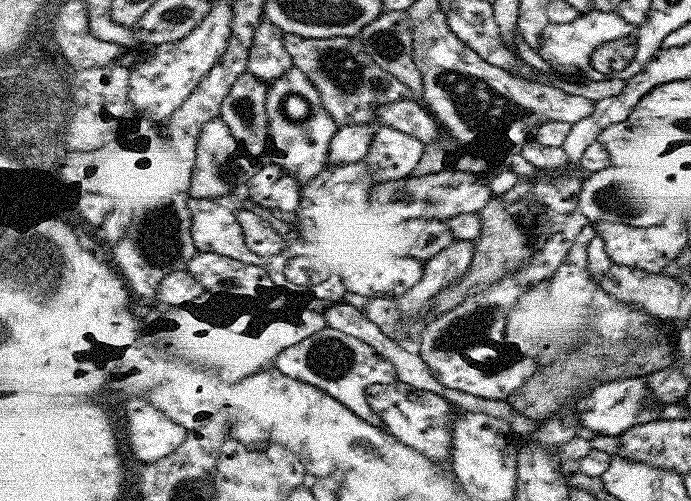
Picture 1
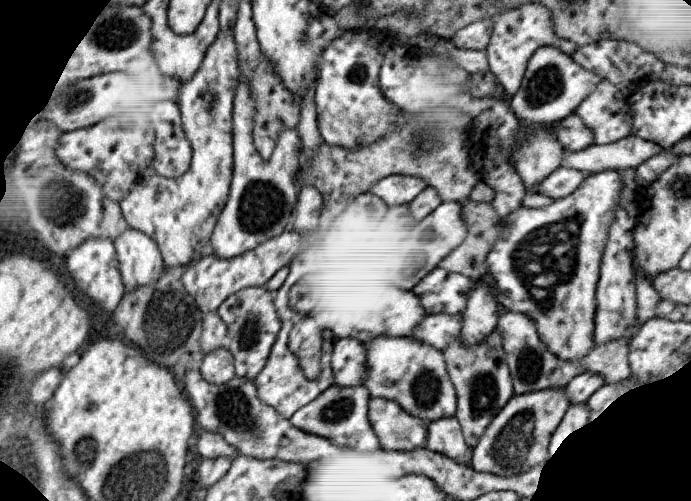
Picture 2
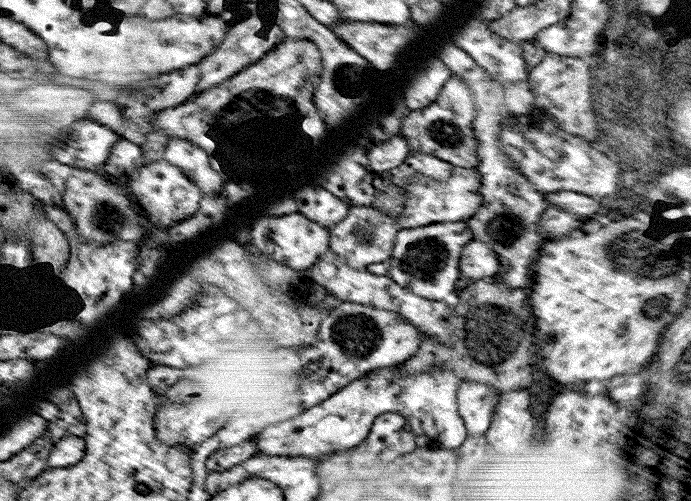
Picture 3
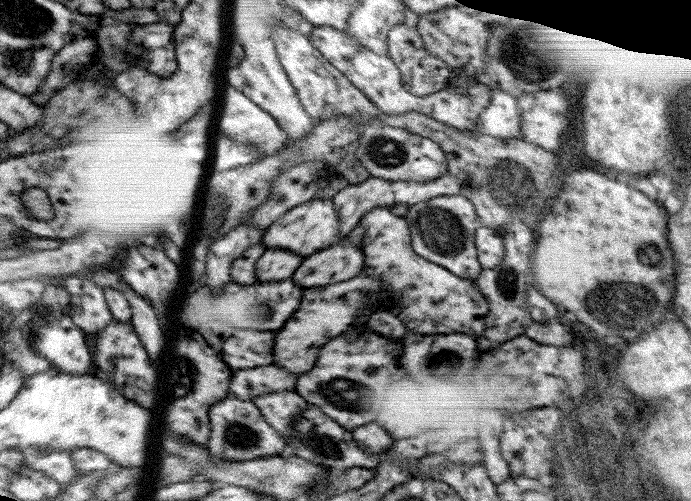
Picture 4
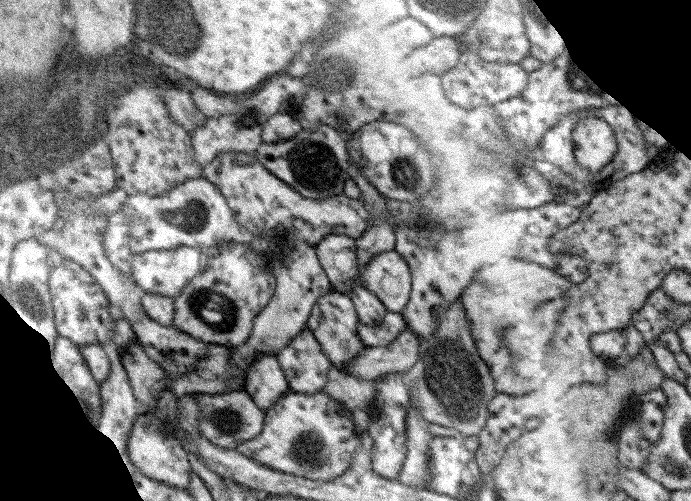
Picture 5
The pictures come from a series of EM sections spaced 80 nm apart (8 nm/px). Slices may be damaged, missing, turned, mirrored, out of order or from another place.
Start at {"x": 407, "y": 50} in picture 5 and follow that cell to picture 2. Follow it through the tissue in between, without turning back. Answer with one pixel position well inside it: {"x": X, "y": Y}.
{"x": 139, "y": 261}

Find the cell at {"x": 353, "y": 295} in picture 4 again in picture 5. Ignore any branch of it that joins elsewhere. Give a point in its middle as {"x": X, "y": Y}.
{"x": 301, "y": 279}

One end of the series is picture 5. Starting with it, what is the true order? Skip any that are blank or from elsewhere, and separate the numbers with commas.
5, 4, 3, 2, 1

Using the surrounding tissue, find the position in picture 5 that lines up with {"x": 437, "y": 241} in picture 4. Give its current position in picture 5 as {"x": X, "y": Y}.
{"x": 303, "y": 170}

